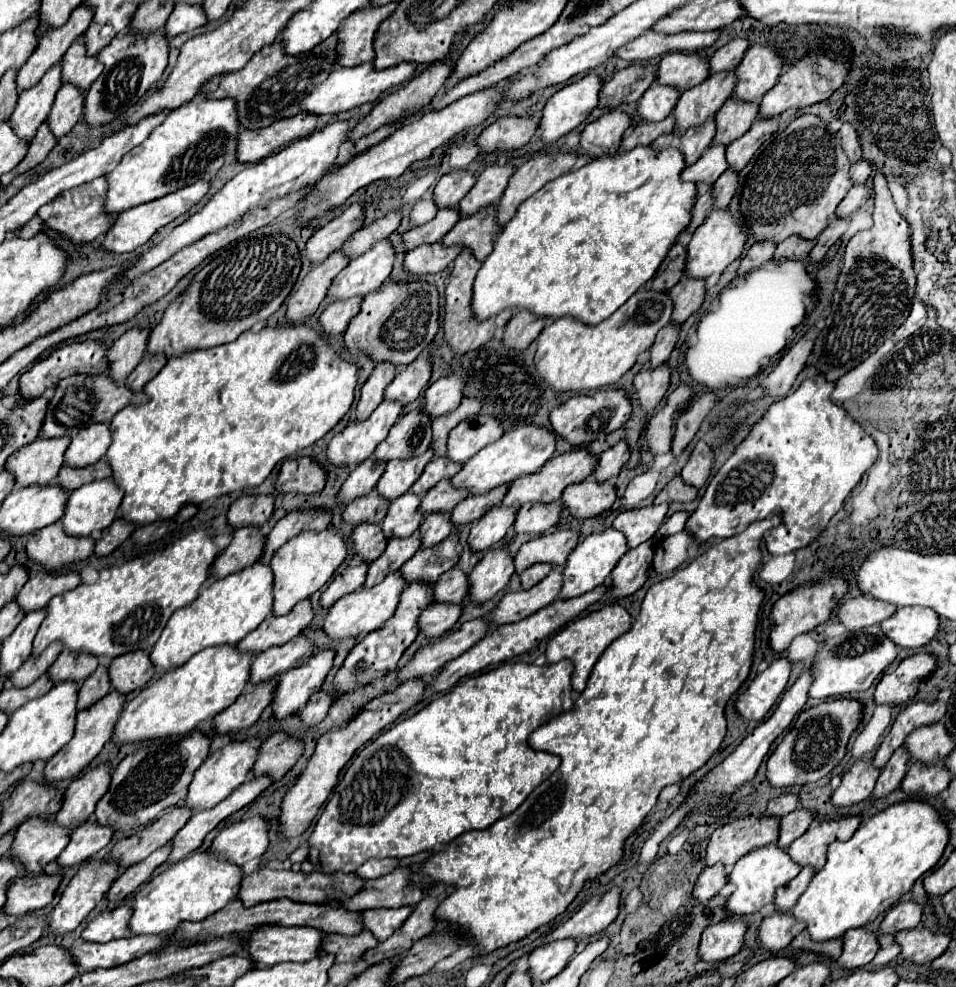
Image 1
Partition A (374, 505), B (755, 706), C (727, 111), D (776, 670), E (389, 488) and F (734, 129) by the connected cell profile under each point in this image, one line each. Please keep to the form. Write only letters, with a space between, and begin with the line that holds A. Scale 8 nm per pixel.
A
B D
C F
E

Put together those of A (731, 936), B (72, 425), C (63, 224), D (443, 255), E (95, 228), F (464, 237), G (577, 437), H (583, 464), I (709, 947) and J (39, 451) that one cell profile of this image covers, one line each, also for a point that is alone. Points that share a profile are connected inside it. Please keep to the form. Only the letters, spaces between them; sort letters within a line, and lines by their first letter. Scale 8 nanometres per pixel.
A I
B
C E
D
F
G
H
J

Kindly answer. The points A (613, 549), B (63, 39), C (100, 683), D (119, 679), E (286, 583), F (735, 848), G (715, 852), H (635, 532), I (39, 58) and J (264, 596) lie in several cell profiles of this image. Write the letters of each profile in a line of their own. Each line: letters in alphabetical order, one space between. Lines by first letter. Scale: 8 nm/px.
A
B I
C
D
E
F G
H
J

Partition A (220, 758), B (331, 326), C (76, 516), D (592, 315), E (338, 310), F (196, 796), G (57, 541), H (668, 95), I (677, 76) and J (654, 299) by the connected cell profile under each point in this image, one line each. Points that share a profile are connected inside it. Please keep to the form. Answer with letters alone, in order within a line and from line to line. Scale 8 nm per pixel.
A F
B E
C
D
G
H
I
J

